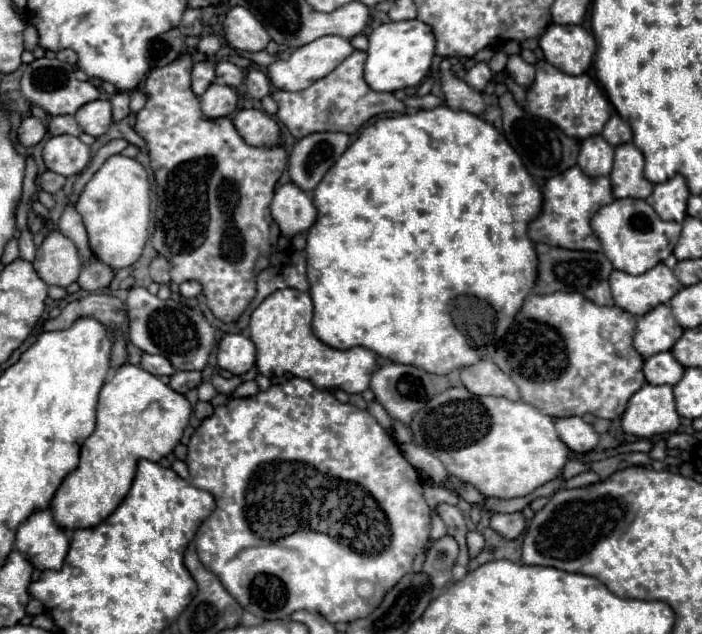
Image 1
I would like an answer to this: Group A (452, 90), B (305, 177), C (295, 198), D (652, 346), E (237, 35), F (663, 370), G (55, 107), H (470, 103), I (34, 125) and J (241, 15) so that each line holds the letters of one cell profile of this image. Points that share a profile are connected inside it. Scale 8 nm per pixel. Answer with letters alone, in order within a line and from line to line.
A H
B
C
D
E J
F
G
I

